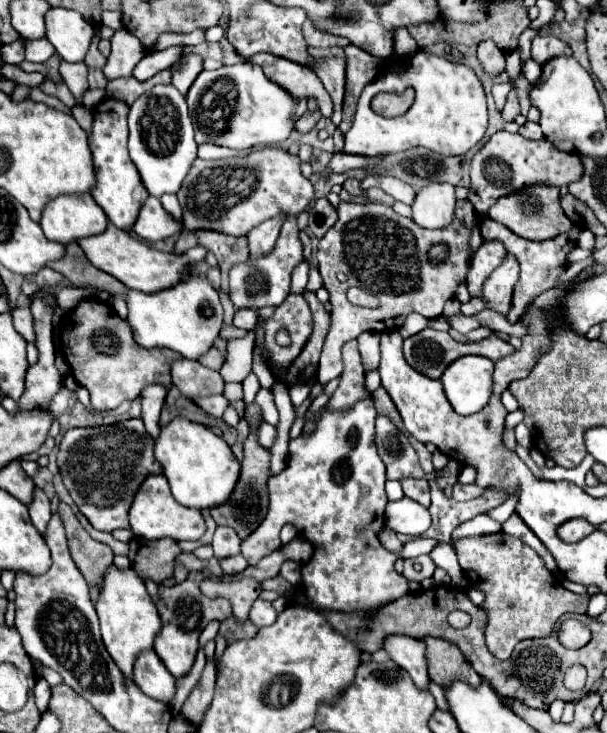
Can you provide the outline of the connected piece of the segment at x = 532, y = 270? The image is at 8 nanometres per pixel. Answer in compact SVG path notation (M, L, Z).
M485 218L485 220L481 222L481 236L483 236L483 240L497 240L497 242L501 242L501 244L505 246L507 254L515 256L517 262L519 262L521 272L519 272L519 280L517 280L517 284L515 284L515 288L513 288L511 310L509 310L509 314L507 314L507 320L509 320L511 324L515 324L515 322L519 320L519 316L525 312L525 308L527 308L527 304L531 302L531 298L533 298L535 294L541 294L541 292L549 290L549 288L557 282L557 276L559 276L561 272L565 272L567 254L569 254L571 248L575 248L575 244L577 244L579 226L571 228L571 232L561 234L561 236L557 236L557 238L551 238L551 240L545 240L545 242L531 242L531 240L523 240L523 238L519 238L517 234L509 232L503 224L497 224L497 222Z

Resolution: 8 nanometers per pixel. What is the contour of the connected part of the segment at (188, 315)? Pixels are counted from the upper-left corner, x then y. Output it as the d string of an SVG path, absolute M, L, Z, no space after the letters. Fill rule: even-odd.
M189 272L189 276L185 276L179 284L153 294L129 290L125 302L129 308L127 320L131 324L133 338L139 346L171 348L189 360L197 360L201 354L205 354L213 346L213 340L219 336L219 330L223 326L223 308L219 302L219 294L205 274ZM205 302L209 302L213 310L211 316L205 316L203 312Z

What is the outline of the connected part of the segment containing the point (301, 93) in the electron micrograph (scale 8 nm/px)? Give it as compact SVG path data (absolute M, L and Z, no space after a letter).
M267 52L249 56L247 60L261 66L263 74L271 82L285 88L285 92L289 92L297 102L313 98L317 102L321 116L329 118L329 114L333 112L333 102L331 102L329 94L325 92L321 80L317 80L317 76L313 76L313 72L309 72L309 68L305 68L301 64L293 64L291 60L281 60Z

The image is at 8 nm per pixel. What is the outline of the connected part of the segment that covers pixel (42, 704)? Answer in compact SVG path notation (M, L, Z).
M43 678L37 680L37 686L35 686L33 694L35 694L35 704L37 704L37 708L39 708L41 712L45 712L47 704L49 704L49 698L51 698L51 688L49 688L49 684L47 684Z

